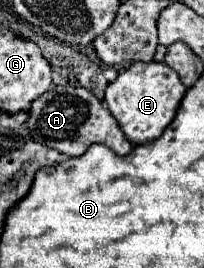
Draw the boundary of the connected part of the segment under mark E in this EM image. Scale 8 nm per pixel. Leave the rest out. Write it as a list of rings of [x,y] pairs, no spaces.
[[[134,62],[124,72],[120,72],[112,84],[108,84],[104,100],[118,126],[122,128],[126,140],[132,144],[144,144],[156,140],[174,120],[184,94],[186,86],[170,66],[160,62]]]

